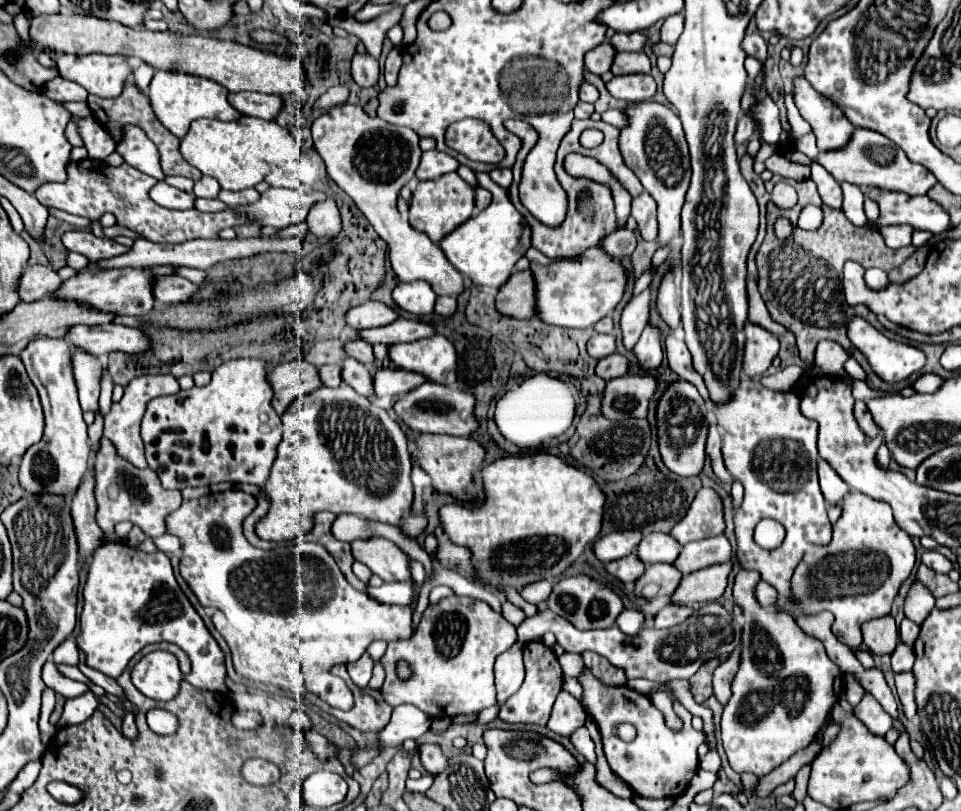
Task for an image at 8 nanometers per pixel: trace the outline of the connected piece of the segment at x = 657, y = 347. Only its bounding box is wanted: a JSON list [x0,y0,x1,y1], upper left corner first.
[633,323,665,369]

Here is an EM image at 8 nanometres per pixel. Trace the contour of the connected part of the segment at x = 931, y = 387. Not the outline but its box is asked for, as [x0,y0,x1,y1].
[911,373,943,393]

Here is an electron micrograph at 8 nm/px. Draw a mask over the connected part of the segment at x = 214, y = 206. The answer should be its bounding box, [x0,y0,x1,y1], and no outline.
[195,199,229,213]

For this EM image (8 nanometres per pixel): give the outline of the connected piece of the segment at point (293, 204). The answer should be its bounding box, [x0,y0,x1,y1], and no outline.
[237,189,327,229]

